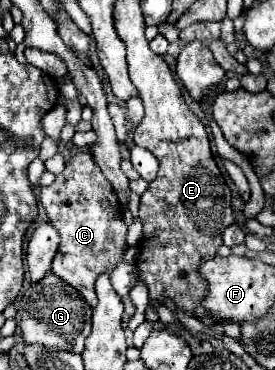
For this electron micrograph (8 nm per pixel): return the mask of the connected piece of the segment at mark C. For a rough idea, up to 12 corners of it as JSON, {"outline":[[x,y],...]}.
{"outline":[[90,152],[40,190],[60,234],[52,272],[96,306],[126,244]]}

